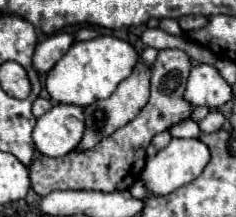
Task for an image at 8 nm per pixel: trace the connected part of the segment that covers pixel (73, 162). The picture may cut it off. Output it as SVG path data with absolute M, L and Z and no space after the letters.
M180 49L158 51L152 79L150 79L150 101L138 113L138 117L134 121L130 121L128 125L120 127L118 131L114 131L110 137L102 139L90 151L84 151L84 153L72 151L64 157L56 157L56 159L40 155L30 165L32 189L40 197L44 197L52 191L58 191L58 189L74 189L74 191L94 189L94 191L110 193L110 191L122 189L122 181L124 181L124 189L130 189L138 181L138 175L144 167L146 147L152 141L152 137L190 117L192 105L186 103L186 99L184 99L184 89L186 89L186 79L188 79L190 69L192 69L190 57L184 51L180 51Z

